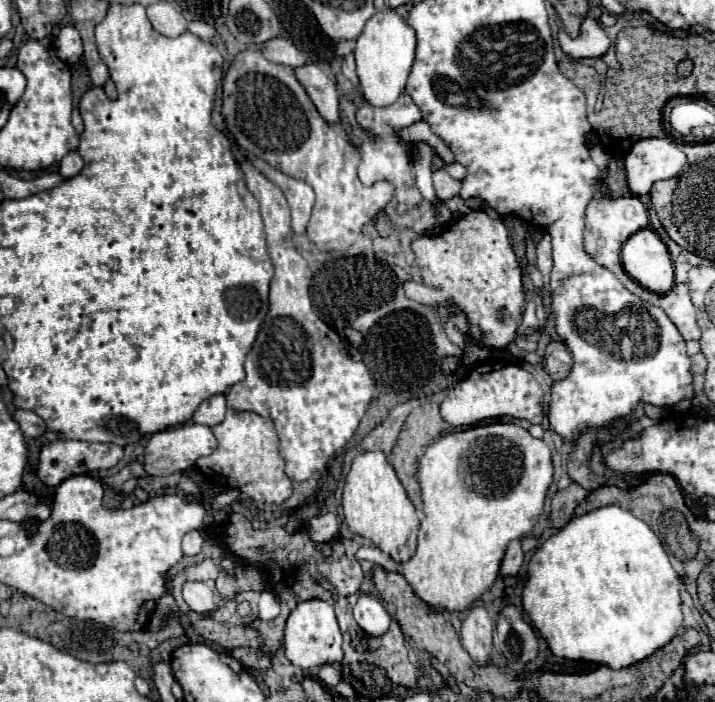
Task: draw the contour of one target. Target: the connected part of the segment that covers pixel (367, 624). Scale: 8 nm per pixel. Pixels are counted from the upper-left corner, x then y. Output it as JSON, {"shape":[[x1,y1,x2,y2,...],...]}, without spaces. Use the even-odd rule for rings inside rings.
{"shape":[[362,593,358,597,354,605,354,619,372,637,382,637,392,623,392,617,388,615,382,601,370,593]]}

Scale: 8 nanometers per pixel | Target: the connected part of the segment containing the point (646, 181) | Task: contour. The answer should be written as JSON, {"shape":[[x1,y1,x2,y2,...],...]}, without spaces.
{"shape":[[642,139,626,155,626,181,634,195,644,197,656,181,680,175,684,165,686,155,674,139]]}

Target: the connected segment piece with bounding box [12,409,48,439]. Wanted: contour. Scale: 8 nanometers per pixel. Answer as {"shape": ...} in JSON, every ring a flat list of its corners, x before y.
{"shape":[[18,409,12,417,20,423,20,429,22,429,22,433,24,433,28,439,32,439,32,437,42,437,42,435,46,433,46,429,48,429,46,423,44,423,44,419,38,417,38,415,32,413,32,411,22,411,22,409]]}

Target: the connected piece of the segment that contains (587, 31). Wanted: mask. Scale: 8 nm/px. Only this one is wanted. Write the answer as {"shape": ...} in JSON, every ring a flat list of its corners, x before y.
{"shape":[[586,17,582,27,580,27,580,37,572,39,572,37,558,37,560,47,566,55,574,57,574,59,582,59,582,57,602,57,606,53,606,49,610,47,610,39,604,33,604,29,600,27,600,23,592,17]]}

